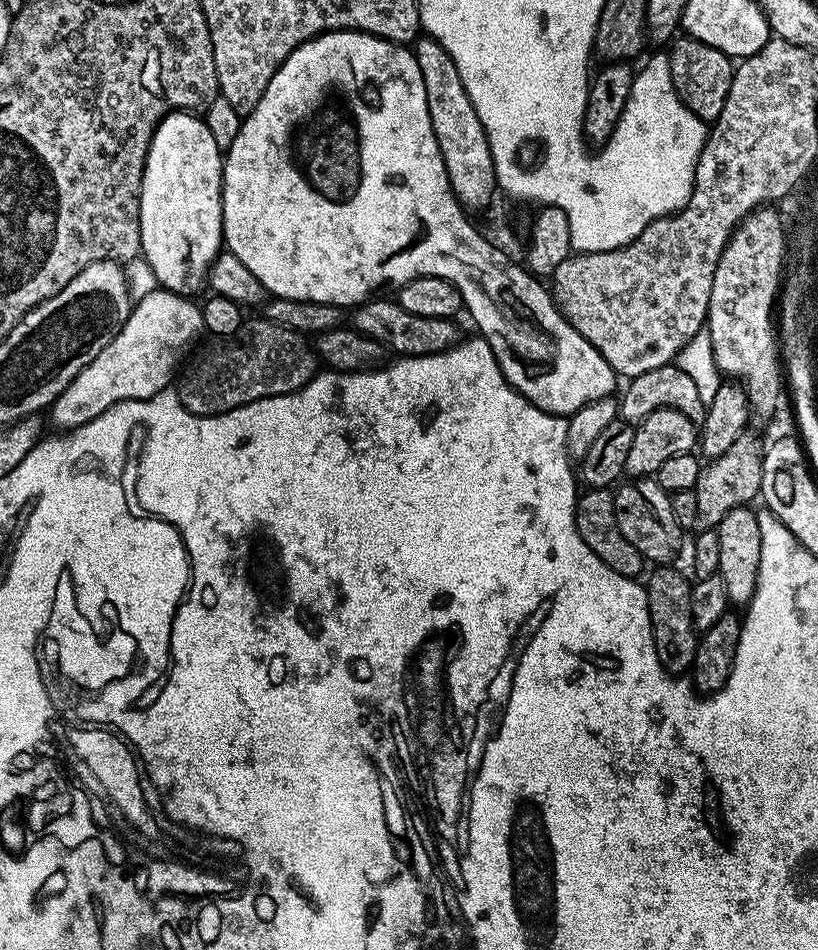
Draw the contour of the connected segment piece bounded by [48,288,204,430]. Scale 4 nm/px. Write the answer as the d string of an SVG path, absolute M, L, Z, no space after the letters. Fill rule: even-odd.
M154 289L137 299L122 330L70 382L70 386L50 406L48 415L60 427L57 429L75 430L90 424L94 418L123 400L149 400L154 394L165 391L178 356L188 342L203 331L203 326L201 310L195 301L168 289Z

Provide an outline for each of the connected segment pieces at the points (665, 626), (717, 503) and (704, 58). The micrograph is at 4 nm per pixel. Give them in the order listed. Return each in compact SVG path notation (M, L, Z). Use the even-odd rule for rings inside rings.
M660 566L655 569L649 580L646 580L646 607L652 623L652 646L658 650L661 669L672 674L684 674L694 662L698 643L698 633L692 625L690 614L690 594L692 584L689 577L675 572L675 567Z
M751 434L740 436L730 450L716 459L709 459L698 474L694 489L698 498L697 529L715 529L730 514L730 510L751 505L752 499L760 496L764 448Z
M687 34L681 35L671 48L672 52L667 53L667 58L678 98L698 119L715 122L718 114L722 114L722 106L726 106L726 94L730 94L730 82L734 71L733 57L727 56L714 46L706 46L706 42L695 40Z

